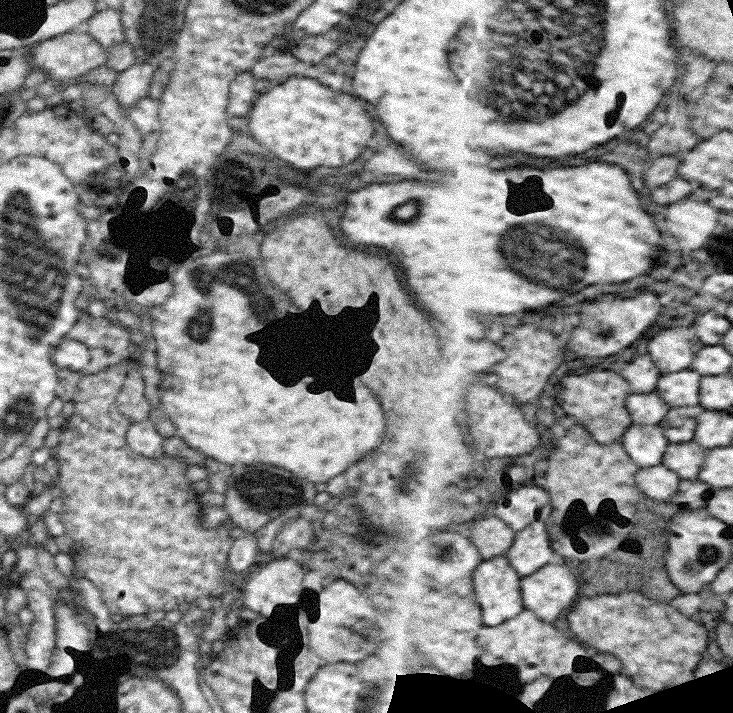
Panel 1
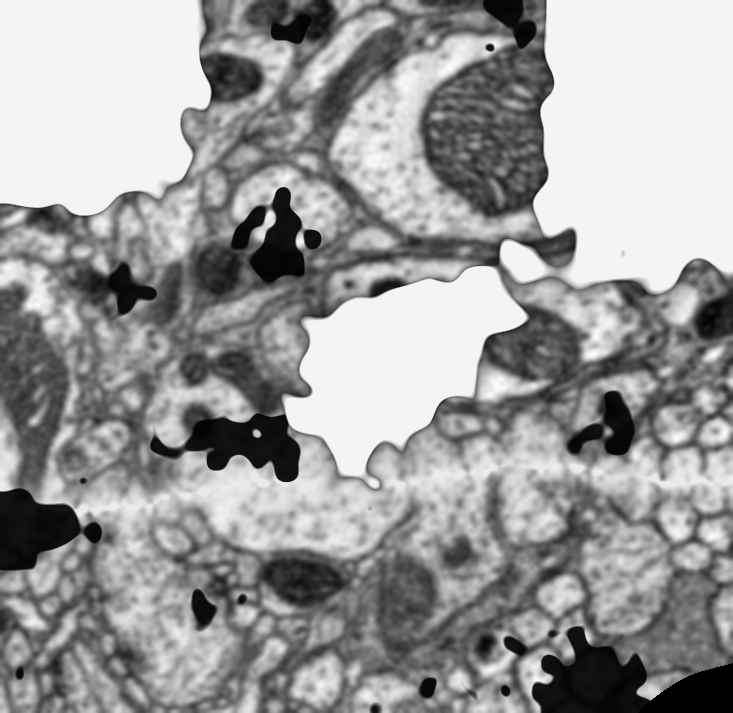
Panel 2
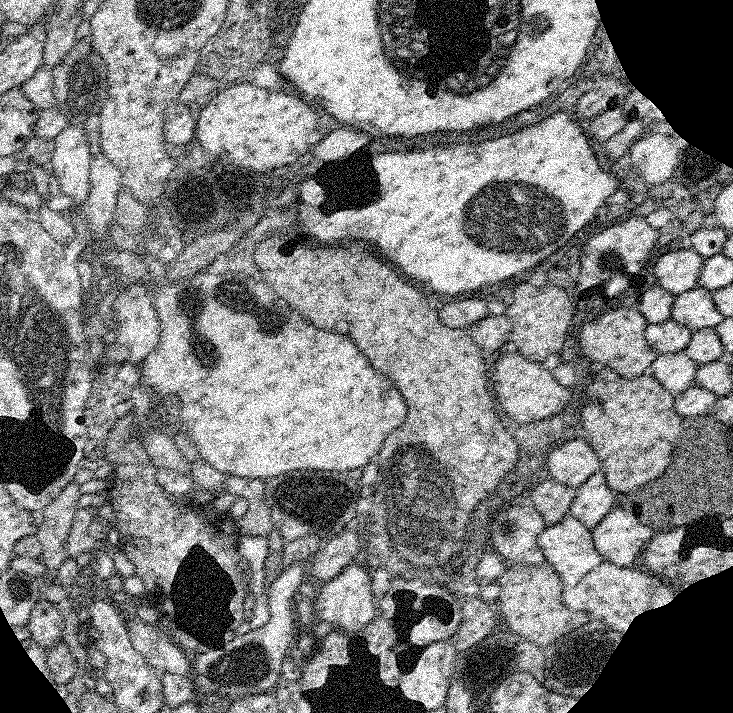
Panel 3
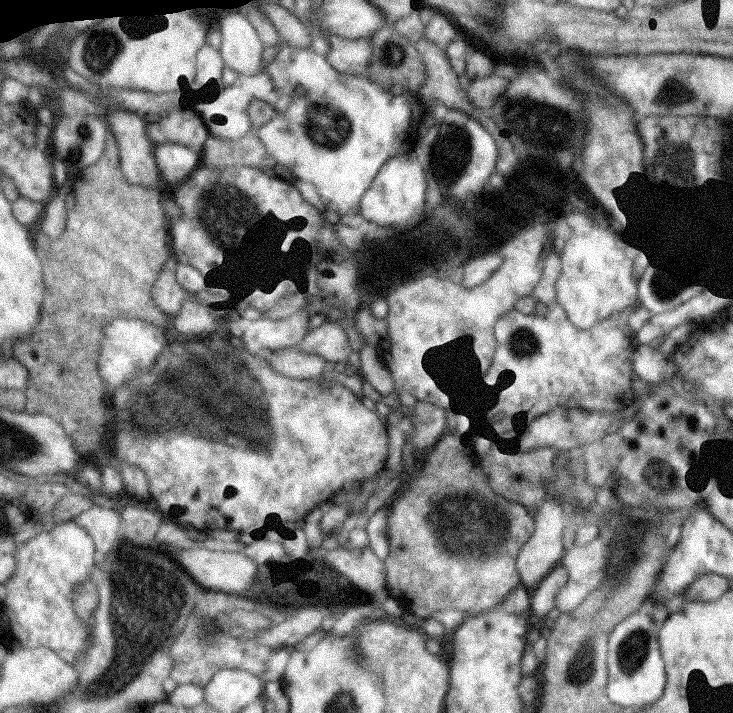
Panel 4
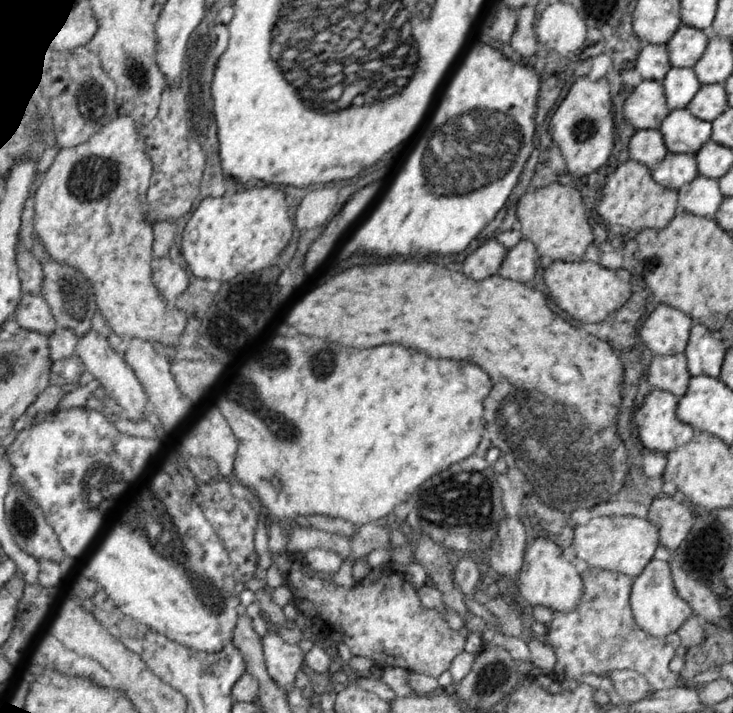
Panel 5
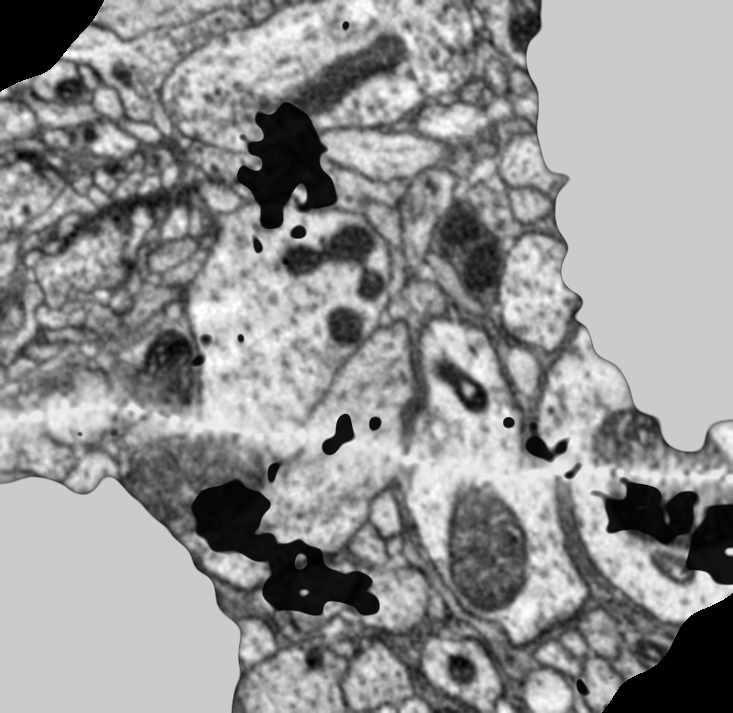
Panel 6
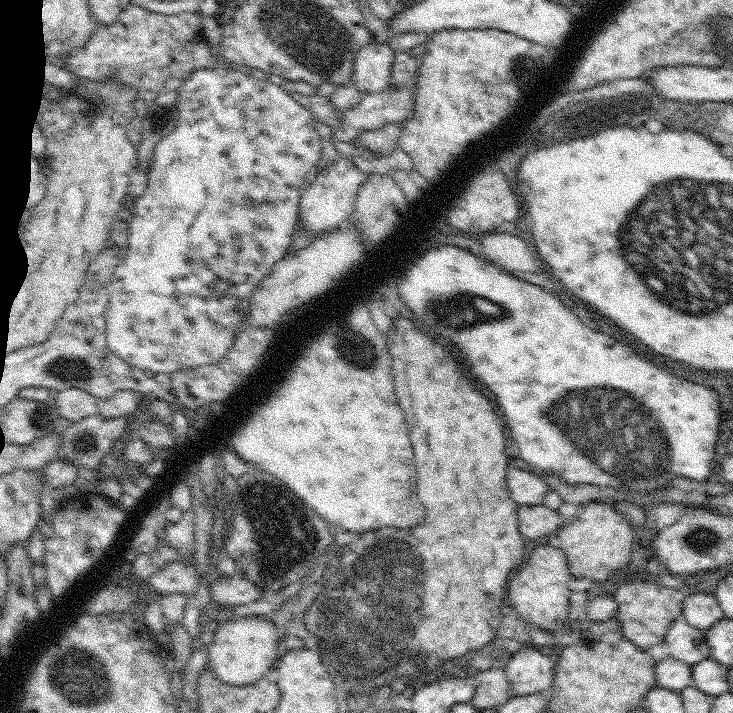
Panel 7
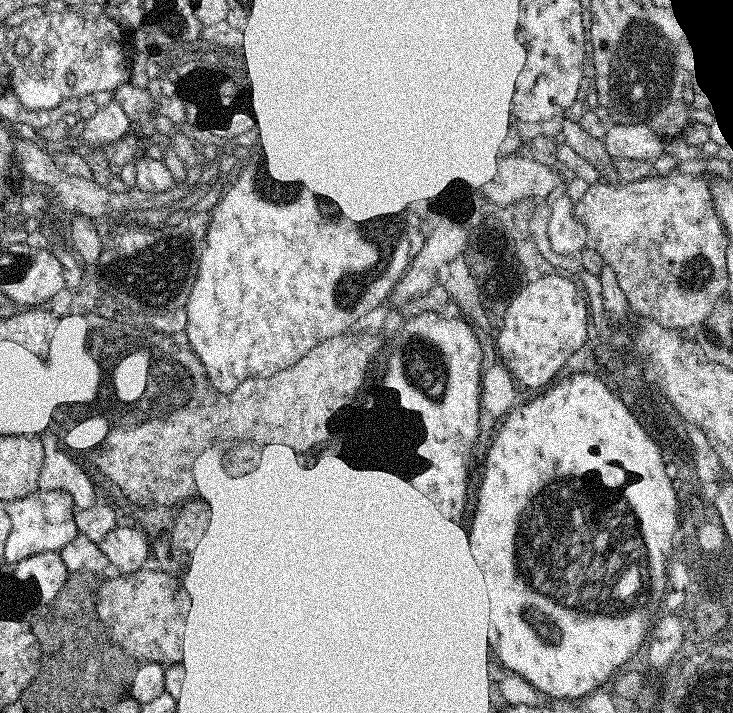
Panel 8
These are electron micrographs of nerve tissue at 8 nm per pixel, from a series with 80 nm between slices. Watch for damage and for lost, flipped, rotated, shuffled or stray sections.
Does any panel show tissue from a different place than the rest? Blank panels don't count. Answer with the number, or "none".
4

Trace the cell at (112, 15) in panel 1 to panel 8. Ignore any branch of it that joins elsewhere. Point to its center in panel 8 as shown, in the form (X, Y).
(628, 142)

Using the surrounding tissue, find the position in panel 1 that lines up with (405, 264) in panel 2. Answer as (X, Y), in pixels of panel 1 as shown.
(418, 192)

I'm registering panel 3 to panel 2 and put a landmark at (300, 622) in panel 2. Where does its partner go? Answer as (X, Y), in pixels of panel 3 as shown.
(318, 534)

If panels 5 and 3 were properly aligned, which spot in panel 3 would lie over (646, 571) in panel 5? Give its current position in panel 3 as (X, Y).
(431, 654)

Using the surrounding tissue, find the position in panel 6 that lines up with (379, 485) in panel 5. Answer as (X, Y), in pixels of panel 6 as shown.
(217, 315)

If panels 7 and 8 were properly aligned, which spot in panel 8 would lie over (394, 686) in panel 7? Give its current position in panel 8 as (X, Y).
(63, 426)

